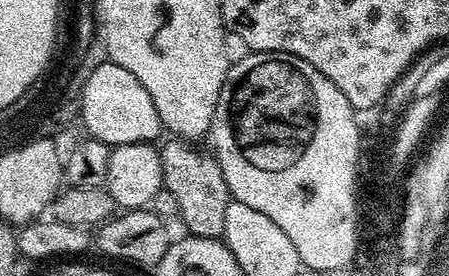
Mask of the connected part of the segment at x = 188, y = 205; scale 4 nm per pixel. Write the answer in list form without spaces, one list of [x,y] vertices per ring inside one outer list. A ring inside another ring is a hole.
[[[168,140],[165,146],[159,147],[164,173],[164,189],[178,200],[180,209],[179,221],[193,238],[220,238],[223,235],[223,224],[230,195],[226,188],[226,180],[222,176],[222,168],[211,153],[203,154],[200,150],[191,150],[184,140]]]

